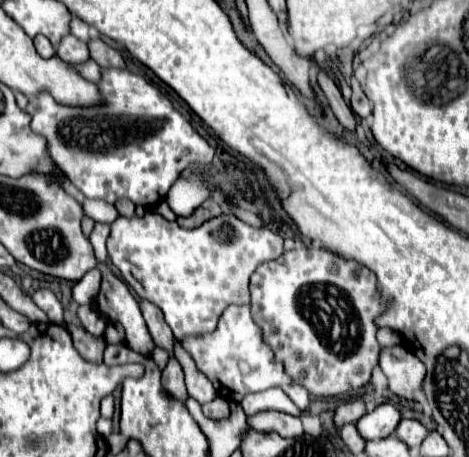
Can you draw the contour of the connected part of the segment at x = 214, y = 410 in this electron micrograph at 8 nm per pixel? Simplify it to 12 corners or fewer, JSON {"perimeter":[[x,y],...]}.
{"perimeter":[[223,397],[203,405],[209,419],[227,419],[229,403]]}

